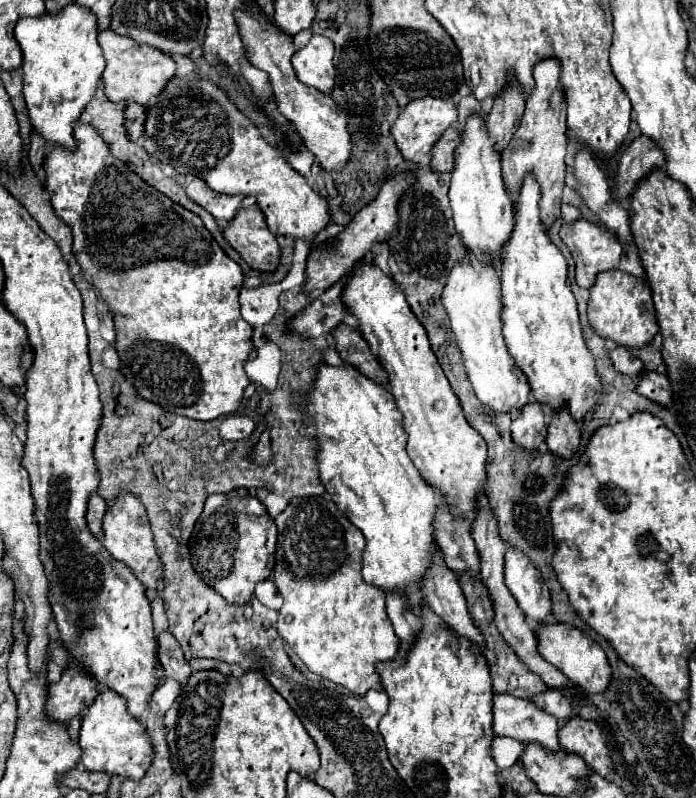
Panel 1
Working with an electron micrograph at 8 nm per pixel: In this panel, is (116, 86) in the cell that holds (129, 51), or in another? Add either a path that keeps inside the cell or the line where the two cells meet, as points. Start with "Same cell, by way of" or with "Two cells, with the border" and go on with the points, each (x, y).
Same cell, by way of (126, 69)

